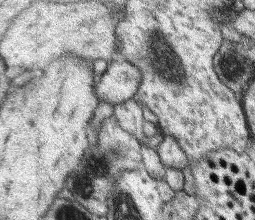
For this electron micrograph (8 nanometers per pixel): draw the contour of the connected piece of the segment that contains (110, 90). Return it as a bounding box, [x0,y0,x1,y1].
[97,59,143,106]

